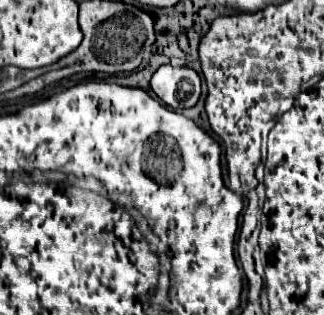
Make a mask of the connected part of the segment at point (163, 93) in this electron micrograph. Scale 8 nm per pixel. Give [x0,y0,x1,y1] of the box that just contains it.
[151,65,201,111]

